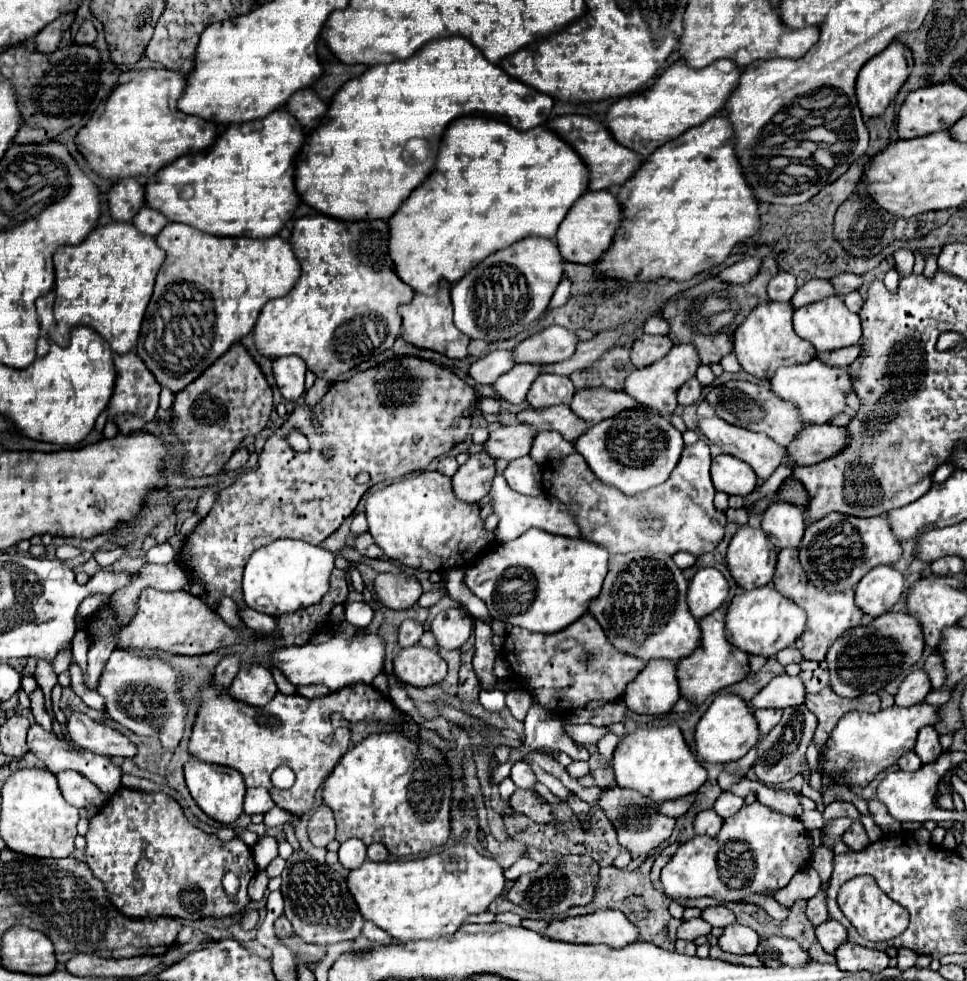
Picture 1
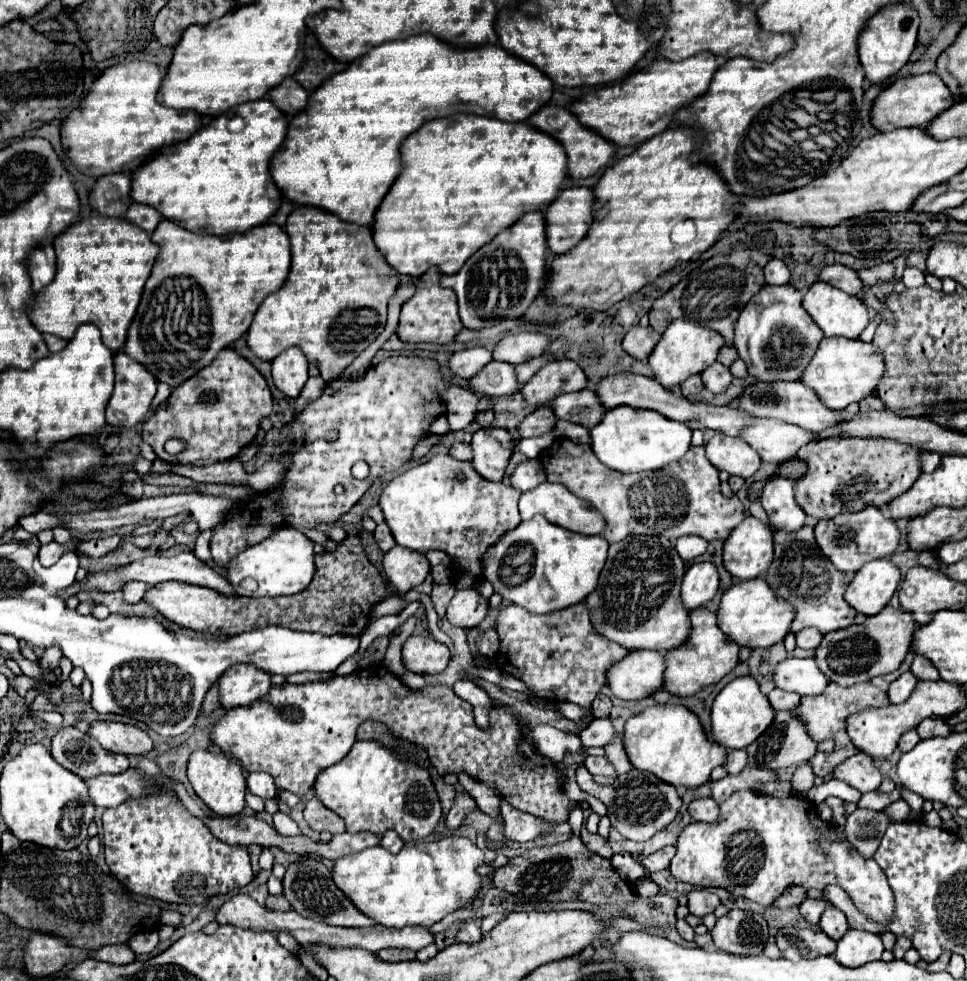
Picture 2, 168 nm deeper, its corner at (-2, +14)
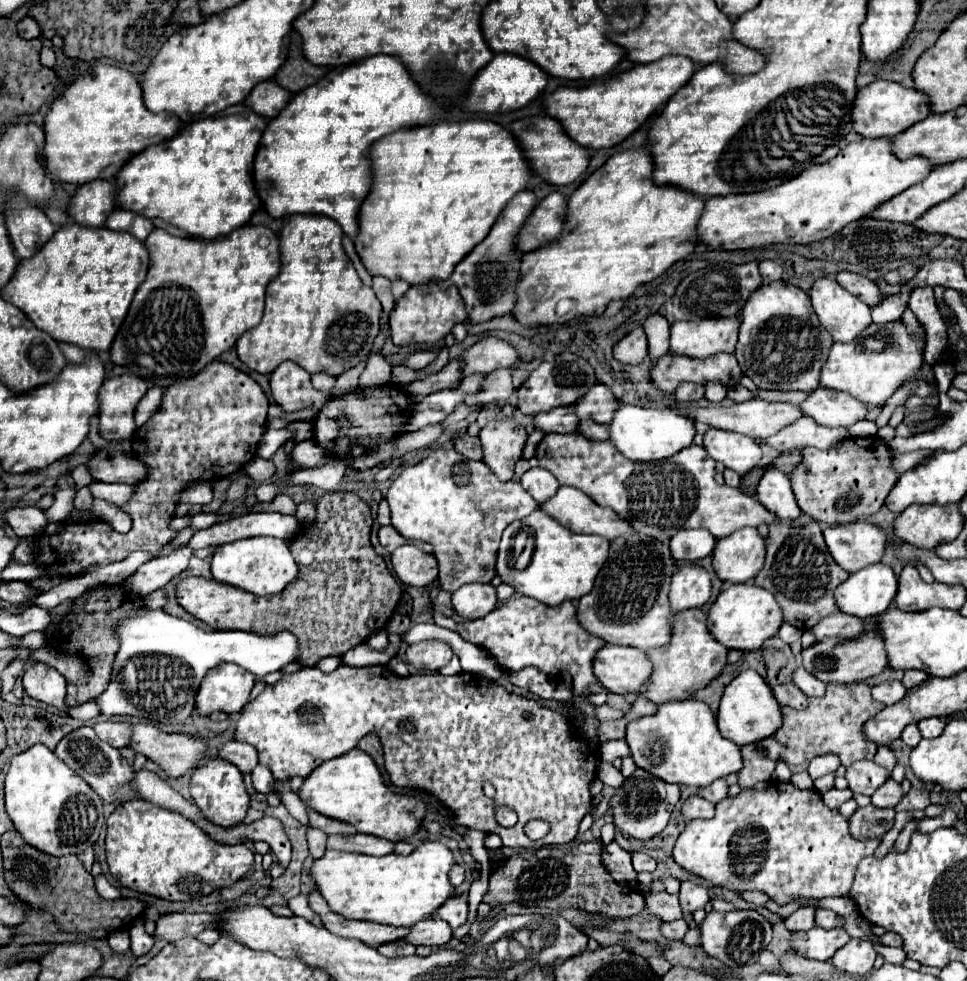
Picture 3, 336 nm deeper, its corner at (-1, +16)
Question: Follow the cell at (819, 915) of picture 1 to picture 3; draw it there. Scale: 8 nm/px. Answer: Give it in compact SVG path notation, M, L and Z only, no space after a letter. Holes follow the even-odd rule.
M801 906L789 918L785 918L785 926L789 930L809 930L815 926L815 908Z

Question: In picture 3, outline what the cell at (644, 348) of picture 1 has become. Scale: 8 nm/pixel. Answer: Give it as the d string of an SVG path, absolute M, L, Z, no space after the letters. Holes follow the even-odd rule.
M637 326L625 338L621 338L617 342L617 346L613 348L613 356L623 364L639 364L649 354L647 348L649 348L647 346L647 336L645 336L643 328Z

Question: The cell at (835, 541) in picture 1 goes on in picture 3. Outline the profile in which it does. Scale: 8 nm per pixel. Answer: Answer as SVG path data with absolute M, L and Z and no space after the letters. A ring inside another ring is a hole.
M863 520L825 526L823 536L833 560L847 572L857 572L879 562L887 546L887 532L881 526Z

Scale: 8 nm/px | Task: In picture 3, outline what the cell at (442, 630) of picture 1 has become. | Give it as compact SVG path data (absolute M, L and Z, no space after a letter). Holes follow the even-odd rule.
M463 584L453 592L451 604L463 620L483 618L497 604L495 588L491 584Z

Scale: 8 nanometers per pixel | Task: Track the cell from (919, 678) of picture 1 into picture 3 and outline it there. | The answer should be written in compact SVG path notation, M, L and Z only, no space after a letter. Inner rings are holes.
M893 680L893 682L883 682L873 686L873 698L883 702L883 704L895 704L905 696L907 688L903 688L903 682Z

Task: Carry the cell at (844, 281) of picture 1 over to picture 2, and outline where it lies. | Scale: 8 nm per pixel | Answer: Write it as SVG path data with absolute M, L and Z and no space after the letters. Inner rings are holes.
M888 262L888 264L880 264L880 266L874 266L874 268L868 268L868 270L860 270L860 276L862 276L862 282L866 286L874 286L874 284L882 284L882 282L894 280L896 270Z

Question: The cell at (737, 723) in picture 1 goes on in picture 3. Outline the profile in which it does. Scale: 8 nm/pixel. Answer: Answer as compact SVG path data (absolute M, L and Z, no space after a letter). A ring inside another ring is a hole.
M743 670L737 678L731 680L731 684L725 688L719 712L717 712L717 726L719 732L735 742L737 746L745 746L749 742L757 742L763 736L773 736L781 724L781 708L771 692L771 688L765 684L765 680L755 670Z

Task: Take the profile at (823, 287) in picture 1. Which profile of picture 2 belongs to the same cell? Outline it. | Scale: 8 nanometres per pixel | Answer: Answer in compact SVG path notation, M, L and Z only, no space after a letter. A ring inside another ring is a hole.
M842 264L826 266L826 268L822 270L822 274L820 274L820 280L828 282L830 286L836 286L836 288L844 290L846 294L852 294L852 296L856 296L856 294L864 288L858 272L846 268L846 266L842 266Z

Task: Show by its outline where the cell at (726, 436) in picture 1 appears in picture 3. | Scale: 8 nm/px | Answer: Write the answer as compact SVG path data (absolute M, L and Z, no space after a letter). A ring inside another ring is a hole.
M801 416L795 420L795 424L789 424L787 428L781 428L777 436L769 436L765 444L773 450L787 452L787 450L803 450L807 446L815 448L831 448L839 440L845 440L849 434L845 428L825 428L815 424L815 420Z

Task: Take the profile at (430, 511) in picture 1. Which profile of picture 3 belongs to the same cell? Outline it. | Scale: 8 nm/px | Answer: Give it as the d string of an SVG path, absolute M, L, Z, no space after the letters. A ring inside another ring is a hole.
M439 448L419 464L405 468L393 480L385 500L391 508L391 524L405 540L421 540L433 544L433 554L439 562L441 590L447 592L455 592L459 586L467 582L491 582L491 578L495 576L497 548L503 530L511 522L525 518L537 508L537 502L523 490L521 484L513 480L499 482L483 462L467 460L451 448Z

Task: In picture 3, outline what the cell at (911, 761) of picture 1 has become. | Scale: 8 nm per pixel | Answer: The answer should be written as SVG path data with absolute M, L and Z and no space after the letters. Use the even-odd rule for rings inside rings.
M909 724L905 730L903 730L903 734L901 734L901 740L907 744L907 746L917 746L919 744L919 740L921 740L921 732L919 732L919 728L917 728L917 724Z

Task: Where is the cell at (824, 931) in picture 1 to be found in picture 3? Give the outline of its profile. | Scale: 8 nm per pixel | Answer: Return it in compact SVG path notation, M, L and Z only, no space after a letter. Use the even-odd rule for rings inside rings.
M817 910L817 914L815 914L815 922L817 922L817 926L827 928L827 930L843 926L843 918L841 918L839 914L831 912L831 910Z

